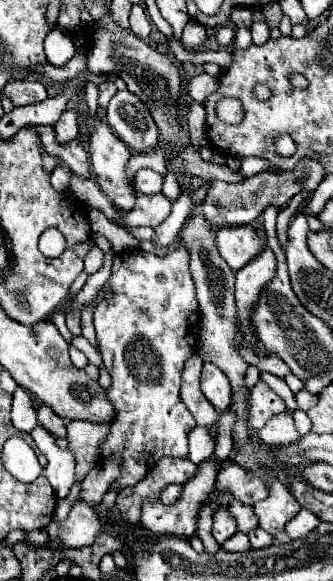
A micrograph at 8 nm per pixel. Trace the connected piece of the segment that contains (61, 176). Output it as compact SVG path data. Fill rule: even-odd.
M56 167L54 169L54 173L52 173L52 177L50 177L50 183L52 183L52 187L56 189L56 191L68 191L68 181L70 181L70 173L68 173L68 169L60 169L60 167Z

